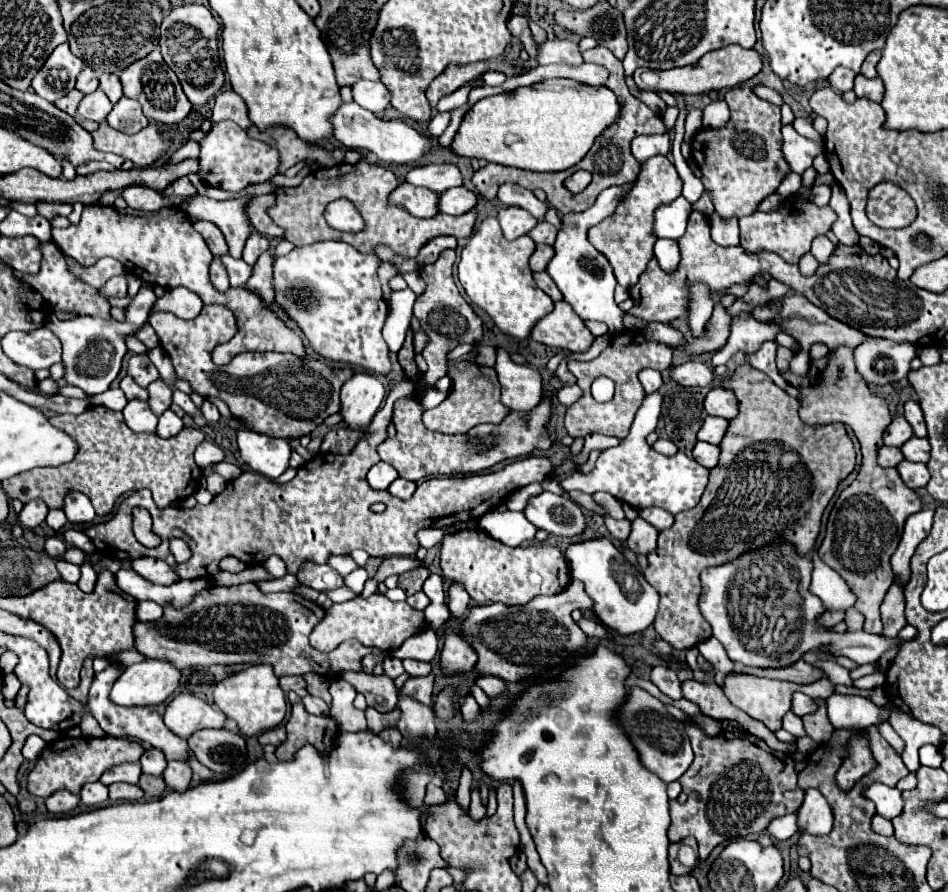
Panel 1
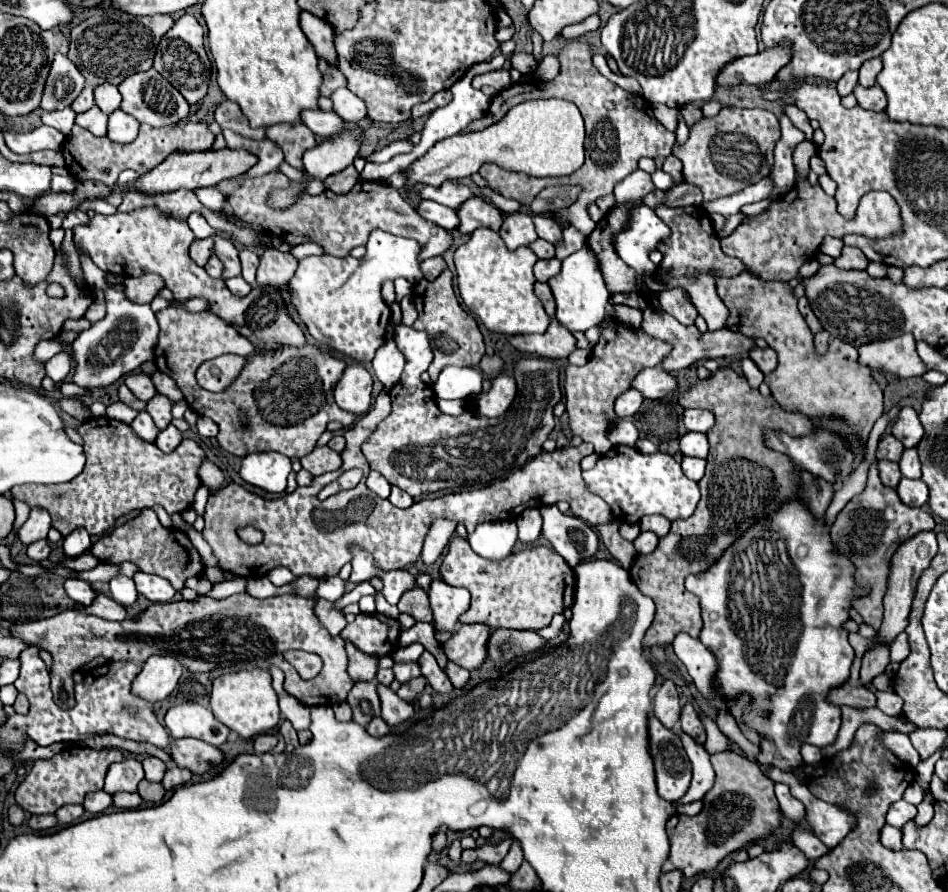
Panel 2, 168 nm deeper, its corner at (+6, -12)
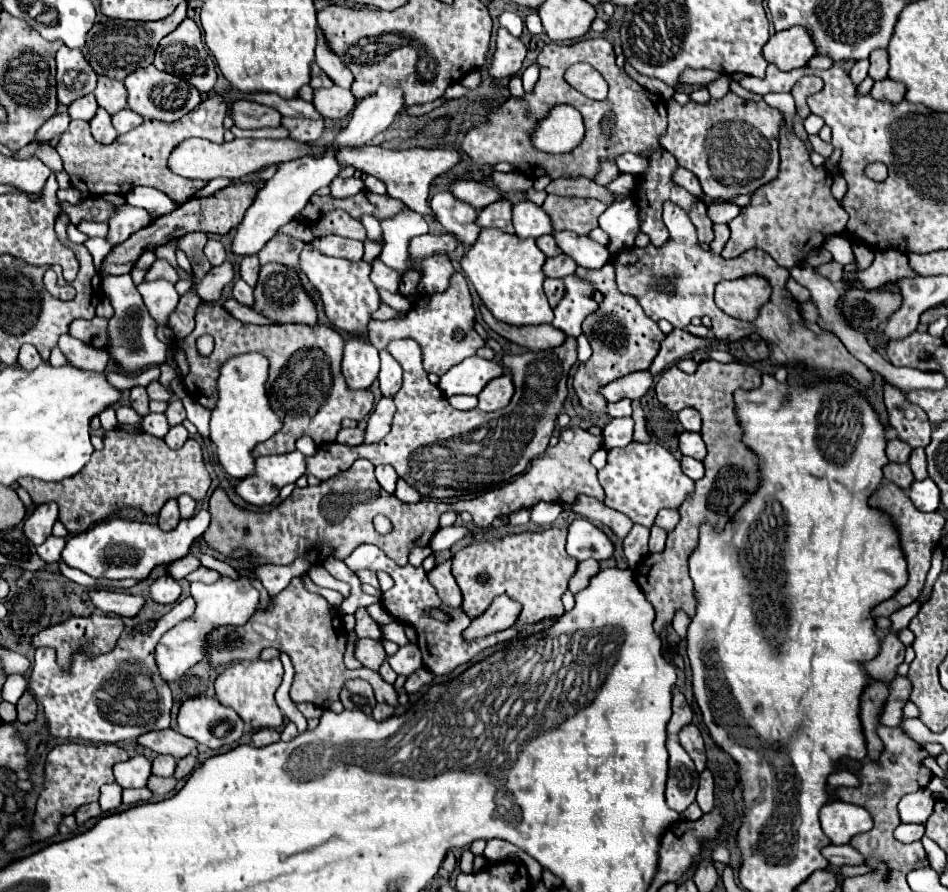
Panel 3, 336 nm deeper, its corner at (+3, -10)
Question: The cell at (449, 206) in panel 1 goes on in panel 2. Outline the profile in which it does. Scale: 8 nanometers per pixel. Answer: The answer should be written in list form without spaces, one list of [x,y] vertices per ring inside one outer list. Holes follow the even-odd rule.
[[[471,198],[459,208],[459,220],[459,232],[463,234],[471,234],[481,226],[499,230],[503,224],[503,212],[497,206],[485,202],[483,198]]]

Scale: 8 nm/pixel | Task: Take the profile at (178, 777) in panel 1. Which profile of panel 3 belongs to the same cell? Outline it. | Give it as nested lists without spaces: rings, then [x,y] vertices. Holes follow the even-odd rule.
[[[186,756],[186,758],[178,760],[178,764],[176,764],[176,772],[174,772],[174,778],[176,778],[176,780],[182,780],[182,778],[188,776],[194,768],[196,768],[196,758],[194,758],[194,756]]]

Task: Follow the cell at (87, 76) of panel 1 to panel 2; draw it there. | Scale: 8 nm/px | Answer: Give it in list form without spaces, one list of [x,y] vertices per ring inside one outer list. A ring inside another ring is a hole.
[[[85,86],[85,90],[75,98],[75,102],[71,104],[71,108],[81,114],[81,112],[87,112],[91,106],[93,106],[93,88],[91,86]]]

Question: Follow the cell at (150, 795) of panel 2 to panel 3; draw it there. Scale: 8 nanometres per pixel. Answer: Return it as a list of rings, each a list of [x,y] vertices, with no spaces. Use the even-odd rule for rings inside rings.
[[[150,776],[148,778],[148,788],[156,794],[156,796],[166,796],[168,792],[172,792],[176,786],[174,778],[158,778],[158,776]]]

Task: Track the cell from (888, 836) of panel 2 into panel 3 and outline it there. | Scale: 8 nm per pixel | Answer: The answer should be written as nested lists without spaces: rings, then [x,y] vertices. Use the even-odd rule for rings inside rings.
[[[900,824],[894,830],[894,838],[900,842],[916,842],[924,836],[924,826],[922,824]]]

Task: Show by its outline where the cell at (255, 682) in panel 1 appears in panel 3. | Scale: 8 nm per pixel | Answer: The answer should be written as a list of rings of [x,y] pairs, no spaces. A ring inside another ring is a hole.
[[[242,660],[238,664],[228,666],[218,678],[216,678],[216,698],[220,704],[236,710],[236,714],[244,720],[246,726],[258,730],[258,728],[280,728],[284,718],[280,708],[274,702],[274,692],[282,682],[282,662],[280,660]]]

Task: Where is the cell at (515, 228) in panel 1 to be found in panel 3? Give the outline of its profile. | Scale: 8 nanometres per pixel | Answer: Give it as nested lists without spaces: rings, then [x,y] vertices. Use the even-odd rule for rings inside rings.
[[[528,200],[518,202],[512,208],[512,224],[516,230],[516,236],[520,240],[524,238],[540,238],[544,234],[552,232],[552,222],[544,214],[544,210]]]

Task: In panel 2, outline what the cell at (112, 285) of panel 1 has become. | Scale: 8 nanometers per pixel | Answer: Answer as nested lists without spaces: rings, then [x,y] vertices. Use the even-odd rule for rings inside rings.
[[[143,274],[143,276],[133,276],[125,278],[125,294],[129,300],[139,302],[139,304],[149,304],[157,292],[163,288],[163,278],[155,274]]]

